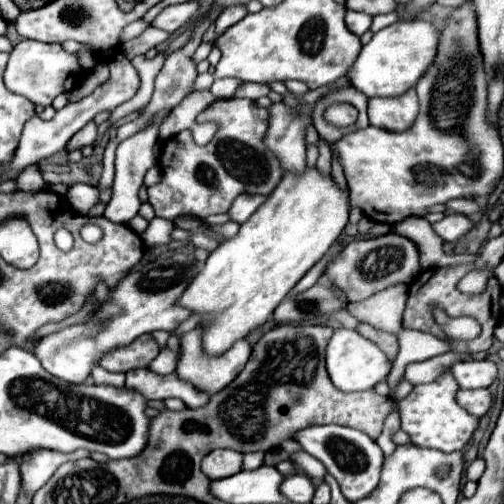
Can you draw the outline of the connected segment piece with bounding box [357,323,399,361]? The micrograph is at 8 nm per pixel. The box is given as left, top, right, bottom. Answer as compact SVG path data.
M359 323L357 325L357 331L367 337L369 341L373 341L377 347L381 347L381 351L389 357L389 361L393 361L397 357L397 351L399 351L399 343L397 343L397 337L395 335L389 335L385 331L375 331L373 327L369 327L367 323Z

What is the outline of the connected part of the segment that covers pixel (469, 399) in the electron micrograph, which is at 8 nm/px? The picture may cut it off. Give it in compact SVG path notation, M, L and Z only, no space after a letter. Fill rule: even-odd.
M475 389L475 391L457 391L457 403L475 417L483 417L491 407L489 389Z

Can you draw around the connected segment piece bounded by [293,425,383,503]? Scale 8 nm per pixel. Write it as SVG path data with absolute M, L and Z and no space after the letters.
M313 425L313 427L297 431L293 439L309 455L313 455L325 465L325 469L337 479L341 493L345 495L349 503L357 503L365 499L377 487L379 471L383 465L383 451L365 433L351 427L343 427L343 425Z

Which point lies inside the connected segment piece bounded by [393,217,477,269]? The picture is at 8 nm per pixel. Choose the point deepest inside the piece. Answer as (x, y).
(418, 229)

